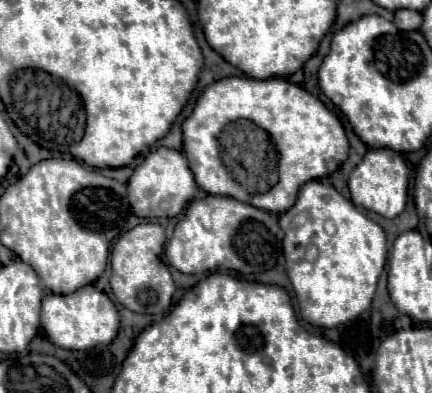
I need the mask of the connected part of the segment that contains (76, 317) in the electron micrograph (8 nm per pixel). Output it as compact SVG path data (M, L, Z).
M85 285L71 295L47 293L41 303L41 328L57 347L81 351L111 343L119 329L119 313L105 293L97 291L93 285Z

